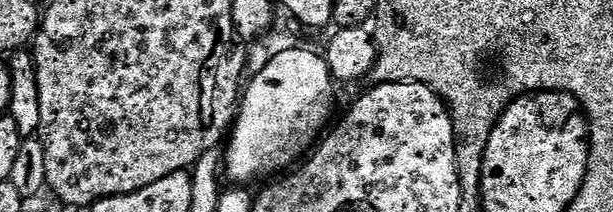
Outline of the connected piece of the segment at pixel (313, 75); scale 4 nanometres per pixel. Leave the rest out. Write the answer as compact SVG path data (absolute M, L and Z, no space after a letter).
M305 48L274 51L267 66L252 79L240 97L227 136L229 149L223 152L224 175L229 175L233 179L230 181L237 186L248 185L248 180L255 179L260 172L280 173L296 165L318 143L333 112L335 81L320 51L308 52Z

